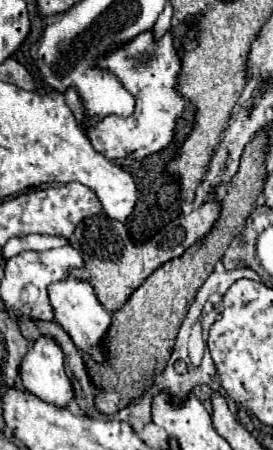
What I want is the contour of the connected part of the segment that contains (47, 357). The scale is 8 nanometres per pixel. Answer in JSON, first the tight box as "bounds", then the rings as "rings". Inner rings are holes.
{"bounds":[21,336,73,408],"rings":[[[39,336],[21,360],[21,382],[25,390],[43,402],[65,408],[73,400],[73,388],[63,366],[63,352],[51,336]]]}

